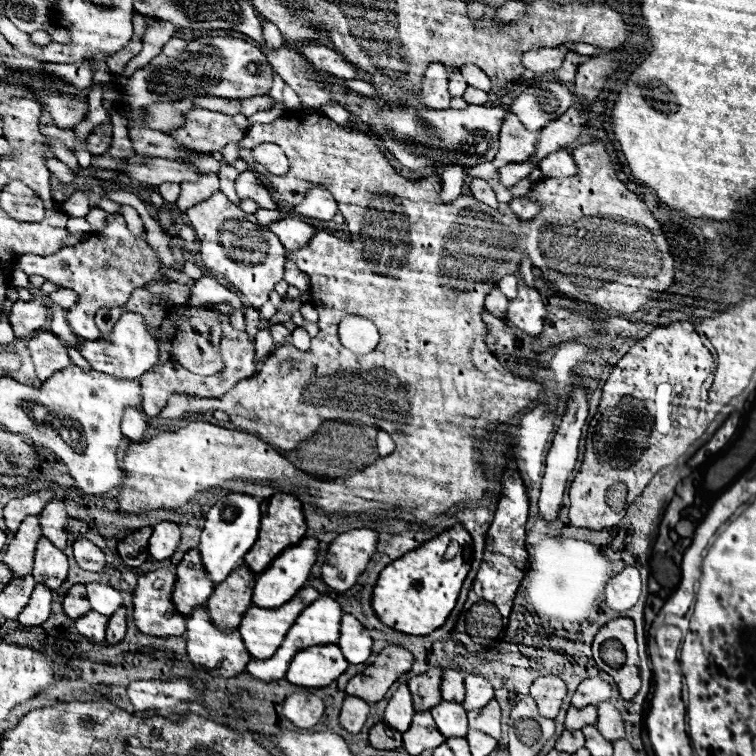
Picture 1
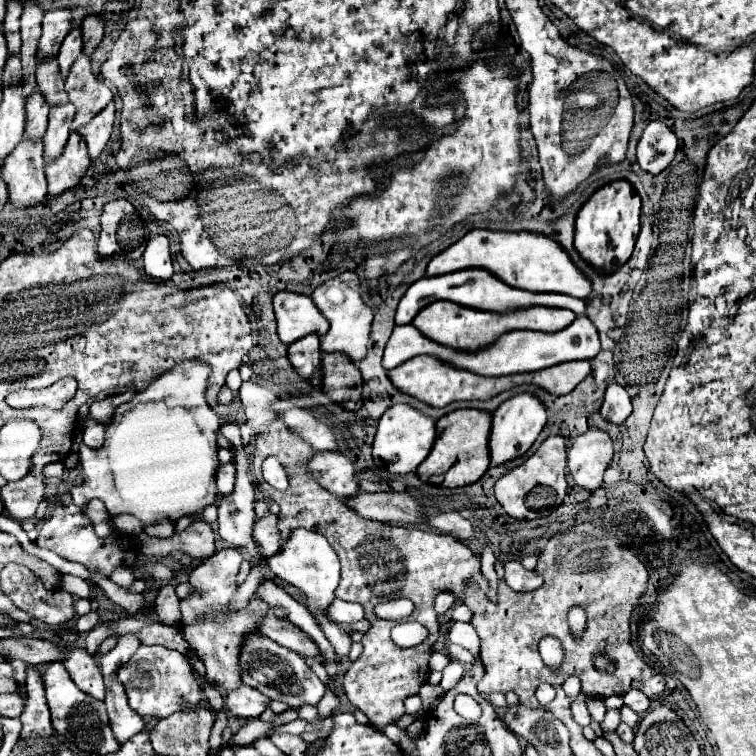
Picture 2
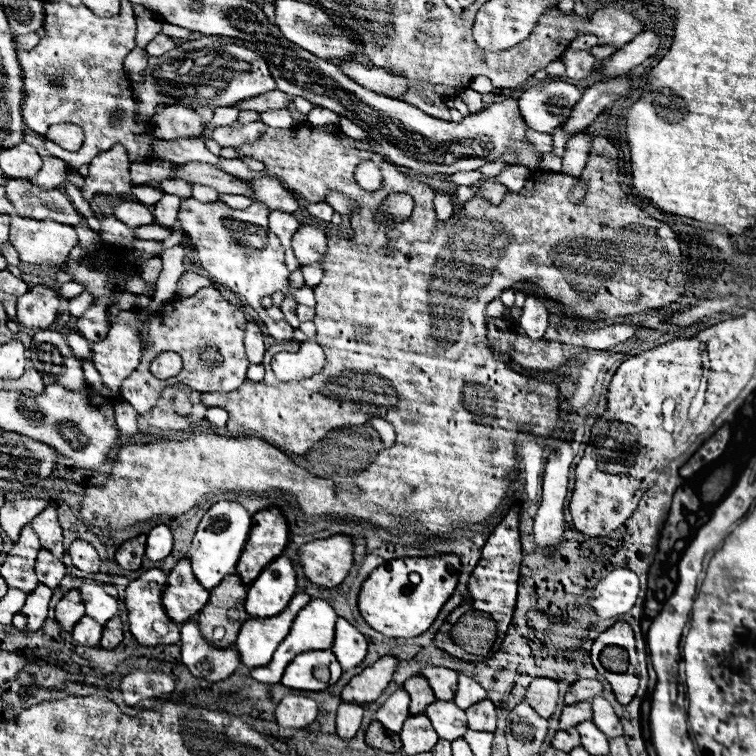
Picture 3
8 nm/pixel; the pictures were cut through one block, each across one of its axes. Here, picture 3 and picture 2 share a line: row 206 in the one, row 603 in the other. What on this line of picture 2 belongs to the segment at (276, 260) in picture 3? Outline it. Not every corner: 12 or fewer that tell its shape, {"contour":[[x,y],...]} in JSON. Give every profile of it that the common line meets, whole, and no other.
{"contour":[[222,548],[196,566],[180,600],[180,634],[206,680],[242,684],[242,636],[268,604],[230,612],[242,554]]}

